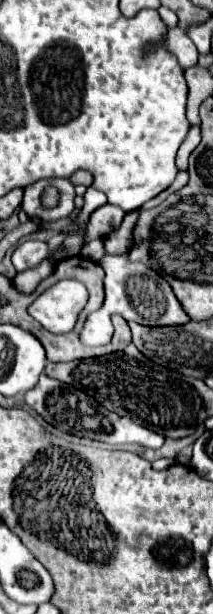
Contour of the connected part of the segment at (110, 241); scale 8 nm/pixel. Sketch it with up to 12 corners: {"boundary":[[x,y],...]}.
{"boundary":[[129,212],[119,230],[103,240],[105,254],[127,254],[139,212]]}

